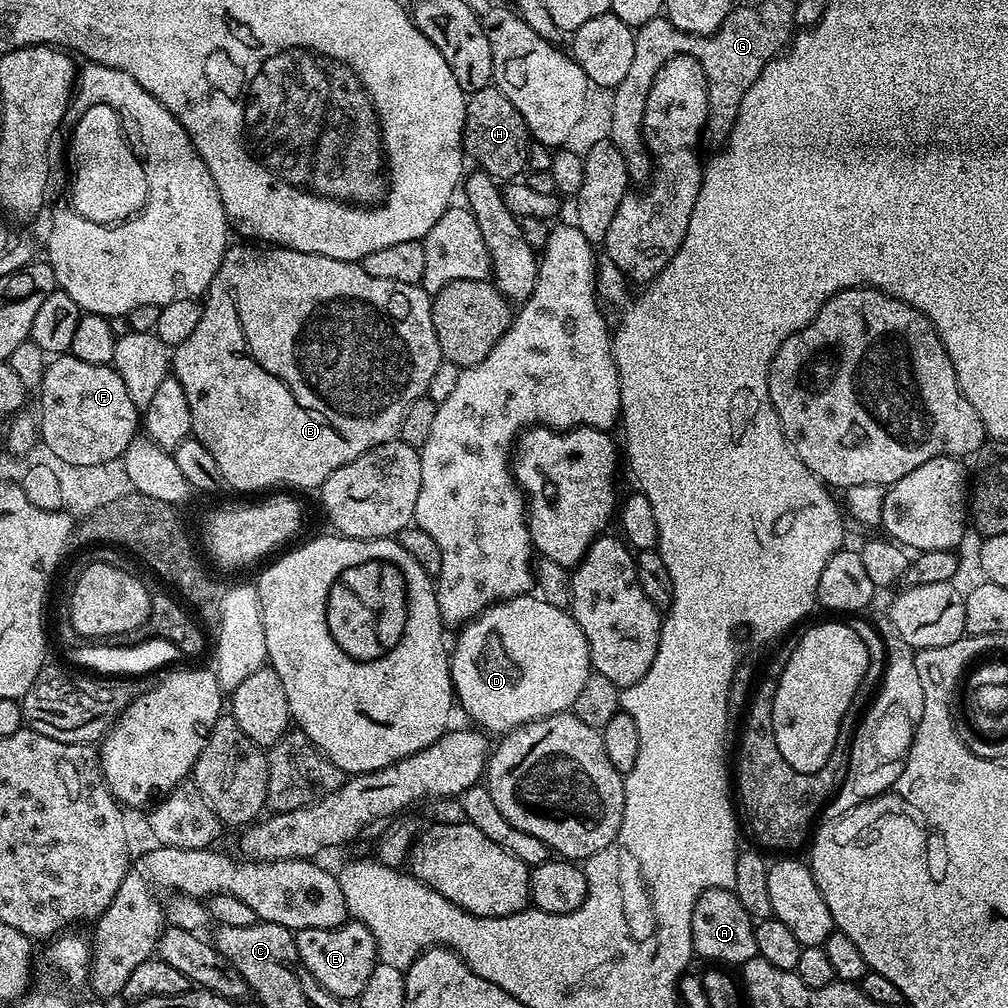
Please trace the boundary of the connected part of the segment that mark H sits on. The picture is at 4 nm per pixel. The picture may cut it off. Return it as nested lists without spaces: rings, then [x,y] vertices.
[[[495,86],[471,93],[466,100],[464,115],[464,151],[477,169],[488,173],[497,182],[515,181],[528,168],[530,135],[522,114],[514,103]]]

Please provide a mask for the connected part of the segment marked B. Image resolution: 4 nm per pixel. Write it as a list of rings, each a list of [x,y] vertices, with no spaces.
[[[240,242],[244,244],[229,243],[228,249],[224,252],[222,262],[218,266],[218,270],[214,274],[214,278],[210,282],[208,291],[203,297],[202,303],[202,319],[198,321],[198,327],[191,332],[190,338],[186,338],[186,342],[175,345],[174,351],[170,356],[170,368],[176,376],[178,382],[182,384],[182,390],[185,391],[186,399],[189,403],[190,418],[192,419],[191,435],[195,439],[202,442],[202,446],[206,446],[206,450],[210,450],[210,454],[214,457],[214,462],[218,462],[218,470],[222,470],[222,478],[225,485],[230,489],[237,488],[240,492],[256,492],[259,488],[268,488],[264,490],[276,490],[279,484],[285,484],[285,489],[296,490],[292,488],[312,488],[319,489],[326,478],[330,478],[330,474],[334,474],[334,470],[338,470],[342,466],[346,466],[346,462],[354,462],[354,458],[358,458],[362,454],[366,454],[366,450],[370,450],[374,446],[378,446],[387,440],[397,439],[400,423],[402,422],[402,414],[406,414],[406,406],[410,406],[410,402],[414,402],[414,398],[425,395],[430,386],[430,378],[433,377],[435,370],[438,369],[442,357],[440,355],[440,347],[438,346],[438,334],[434,334],[434,318],[432,317],[432,296],[420,284],[407,284],[406,282],[390,282],[390,278],[373,278],[370,274],[366,274],[363,263],[353,262],[350,260],[339,260],[338,258],[326,258],[318,254],[310,254],[309,252],[299,252],[293,248],[278,248],[275,246],[265,246],[260,242]]]

